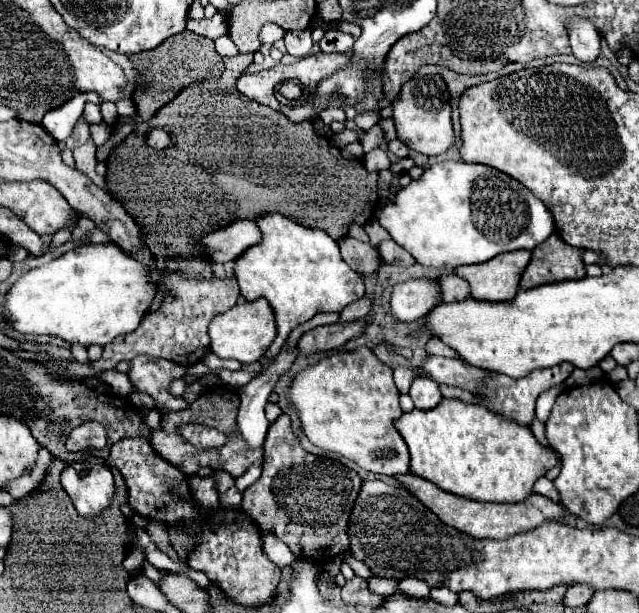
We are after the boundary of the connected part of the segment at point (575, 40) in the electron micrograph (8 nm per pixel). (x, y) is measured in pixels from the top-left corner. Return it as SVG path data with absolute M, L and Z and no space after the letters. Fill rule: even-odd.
M579 16L569 20L569 40L575 58L581 62L595 62L599 58L599 42L601 36L589 20L581 20Z

